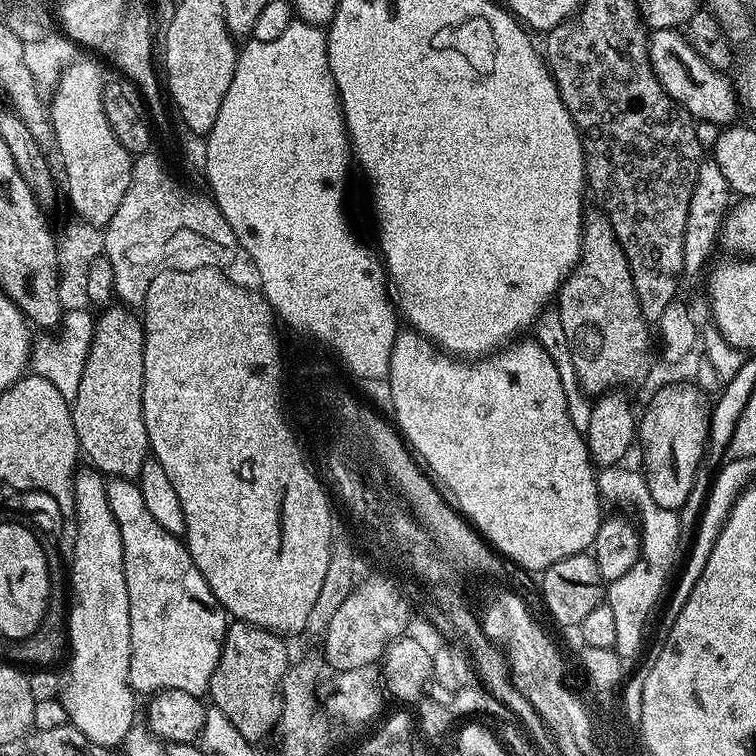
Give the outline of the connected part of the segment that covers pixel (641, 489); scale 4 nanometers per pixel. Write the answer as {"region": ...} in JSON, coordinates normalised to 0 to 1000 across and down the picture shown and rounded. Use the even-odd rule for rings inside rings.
{"region":[[[795,618],[788,631],[788,642],[794,646],[794,655],[800,663],[837,661],[843,675],[847,676],[847,693],[844,692],[847,733],[839,743],[839,749],[833,749],[833,754],[828,754],[828,759],[823,759],[823,765],[808,769],[802,778],[802,798],[807,803],[808,811],[812,812],[813,821],[813,862],[825,876],[836,876],[845,869],[852,856],[854,817],[862,811],[868,798],[872,796],[878,779],[885,776],[884,761],[889,757],[889,745],[894,741],[894,724],[899,720],[899,688],[894,677],[870,669],[870,664],[865,664],[865,659],[860,659],[857,640],[845,623],[835,624],[833,620],[825,618]]]}

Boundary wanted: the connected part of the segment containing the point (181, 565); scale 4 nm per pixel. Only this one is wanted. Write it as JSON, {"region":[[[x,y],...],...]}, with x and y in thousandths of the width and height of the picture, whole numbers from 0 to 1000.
{"region":[[[144,634],[140,640],[140,659],[146,664],[146,680],[156,690],[164,724],[164,758],[167,780],[172,791],[172,886],[169,905],[181,918],[205,918],[214,913],[246,913],[246,918],[269,922],[275,903],[288,881],[294,865],[296,841],[302,837],[304,816],[296,803],[283,791],[272,765],[257,749],[245,716],[225,708],[193,675],[188,664],[184,639],[172,635]]]}

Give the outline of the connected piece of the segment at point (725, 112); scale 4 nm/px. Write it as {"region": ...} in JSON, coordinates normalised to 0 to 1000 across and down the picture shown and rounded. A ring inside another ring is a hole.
{"region":[[[866,38],[857,50],[857,75],[880,124],[922,160],[938,159],[954,167],[967,165],[972,160],[968,157],[976,149],[976,136],[967,107],[956,95],[935,85],[896,38]]]}

